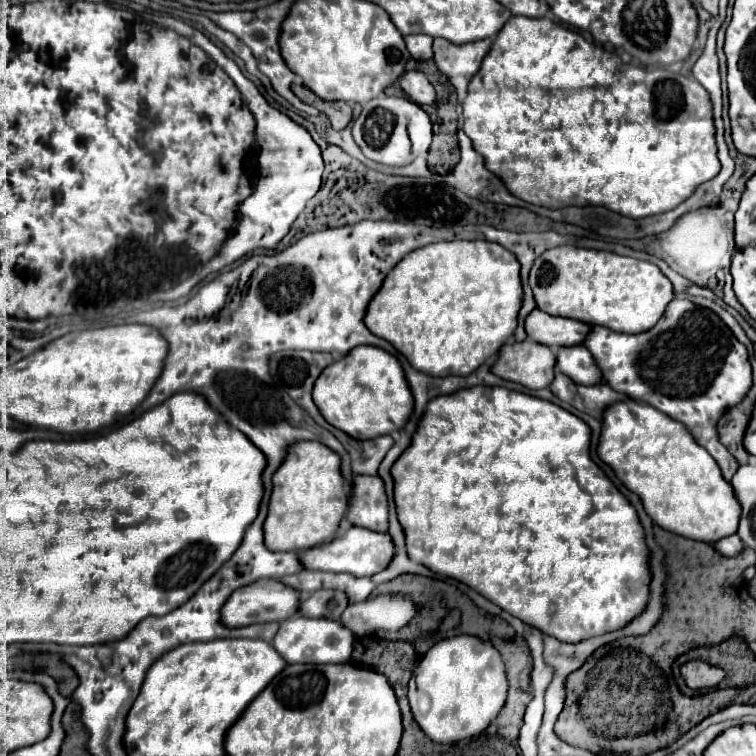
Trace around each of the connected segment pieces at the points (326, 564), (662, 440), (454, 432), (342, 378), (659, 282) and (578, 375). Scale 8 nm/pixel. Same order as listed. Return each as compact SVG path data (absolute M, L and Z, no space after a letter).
M352 527L346 533L338 535L334 541L306 551L300 557L300 561L306 569L312 569L312 571L330 571L330 573L350 573L350 575L358 575L358 577L372 577L374 573L384 571L392 563L394 555L396 555L396 547L394 547L390 533L376 533L376 531L370 531L364 527Z
M632 399L608 407L602 419L598 455L642 499L646 513L662 529L710 545L738 531L742 507L734 499L734 489L722 477L718 463L694 441L682 423L662 411Z
M480 385L460 389L450 395L440 395L428 403L428 409L412 437L410 447L392 465L392 477L396 485L394 499L398 507L398 521L406 533L408 557L436 573L444 573L466 583L494 605L522 619L524 623L538 627L550 637L562 639L564 643L578 643L582 639L592 639L610 631L618 631L620 627L626 627L630 619L636 619L650 599L650 549L646 545L646 533L640 525L636 509L612 485L604 471L590 459L590 427L580 417L568 413L566 409L550 401L510 391L506 387Z
M354 347L344 359L322 371L314 383L314 403L324 419L354 439L374 439L392 433L392 423L402 429L412 415L414 397L398 359L380 347Z
M572 245L544 251L532 265L530 287L538 309L548 315L578 319L582 323L602 325L612 331L632 335L654 327L654 323L662 319L668 303L674 299L672 283L656 265Z
M584 345L582 347L562 347L558 353L558 369L564 375L570 375L574 383L582 383L582 385L602 383L602 373L598 371L594 357Z

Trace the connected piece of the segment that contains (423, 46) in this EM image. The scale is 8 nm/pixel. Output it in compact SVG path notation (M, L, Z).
M408 35L404 39L406 39L406 47L408 47L412 59L416 59L416 61L432 59L432 37L428 37L428 35Z

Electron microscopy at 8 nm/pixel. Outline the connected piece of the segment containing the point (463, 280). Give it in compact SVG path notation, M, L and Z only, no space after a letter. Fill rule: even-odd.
M442 241L408 253L388 273L366 309L364 323L374 335L390 341L416 371L432 377L470 375L514 335L522 295L520 263L502 245L490 241Z

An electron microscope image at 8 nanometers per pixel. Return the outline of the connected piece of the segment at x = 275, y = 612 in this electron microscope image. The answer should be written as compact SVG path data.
M258 579L256 583L240 587L238 591L234 591L230 595L228 603L220 611L222 623L226 623L226 627L244 627L244 625L252 625L252 623L280 623L298 613L300 597L302 597L300 591L286 587L278 579Z

